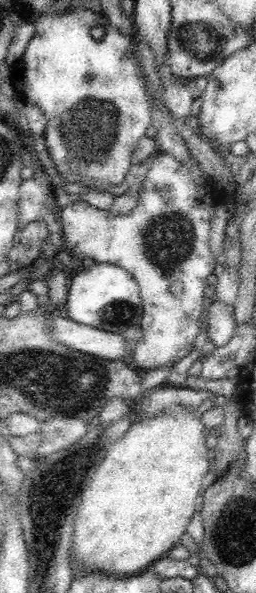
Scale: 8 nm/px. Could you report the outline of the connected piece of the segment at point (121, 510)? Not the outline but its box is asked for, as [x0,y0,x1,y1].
[71,405,209,577]

